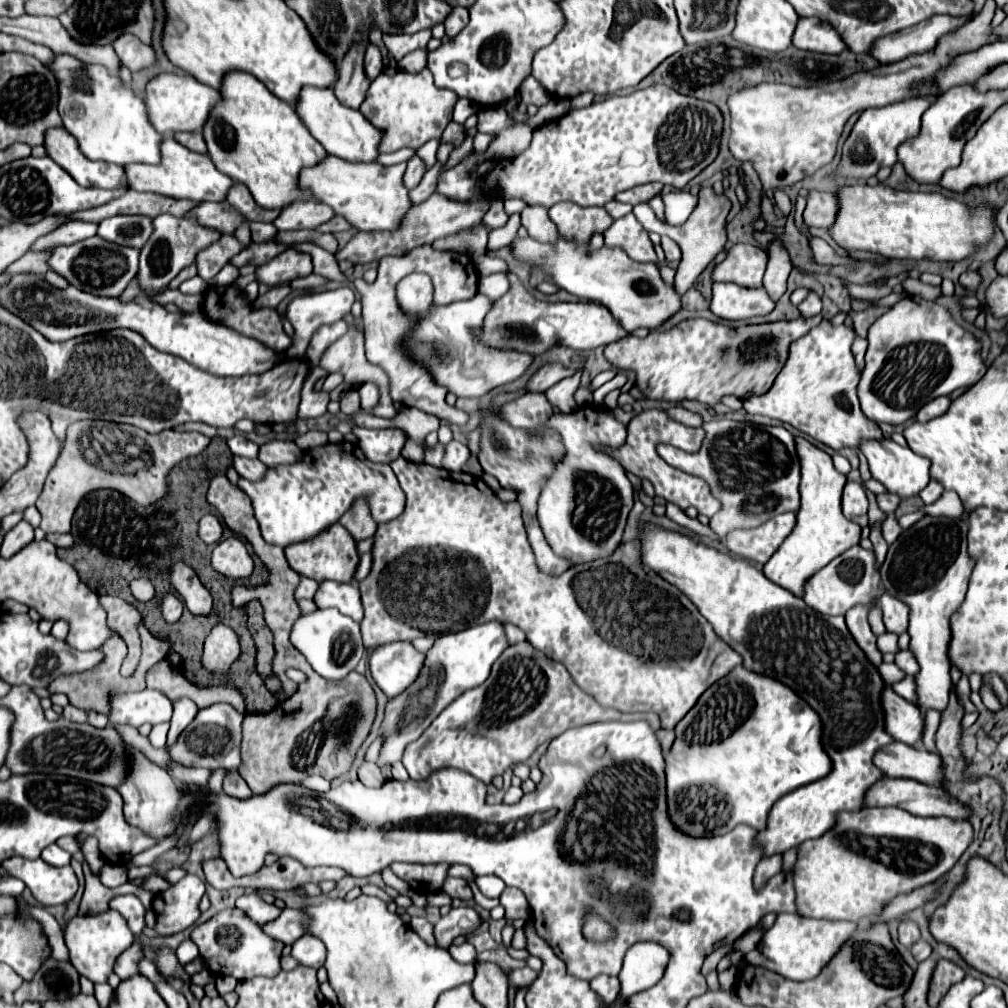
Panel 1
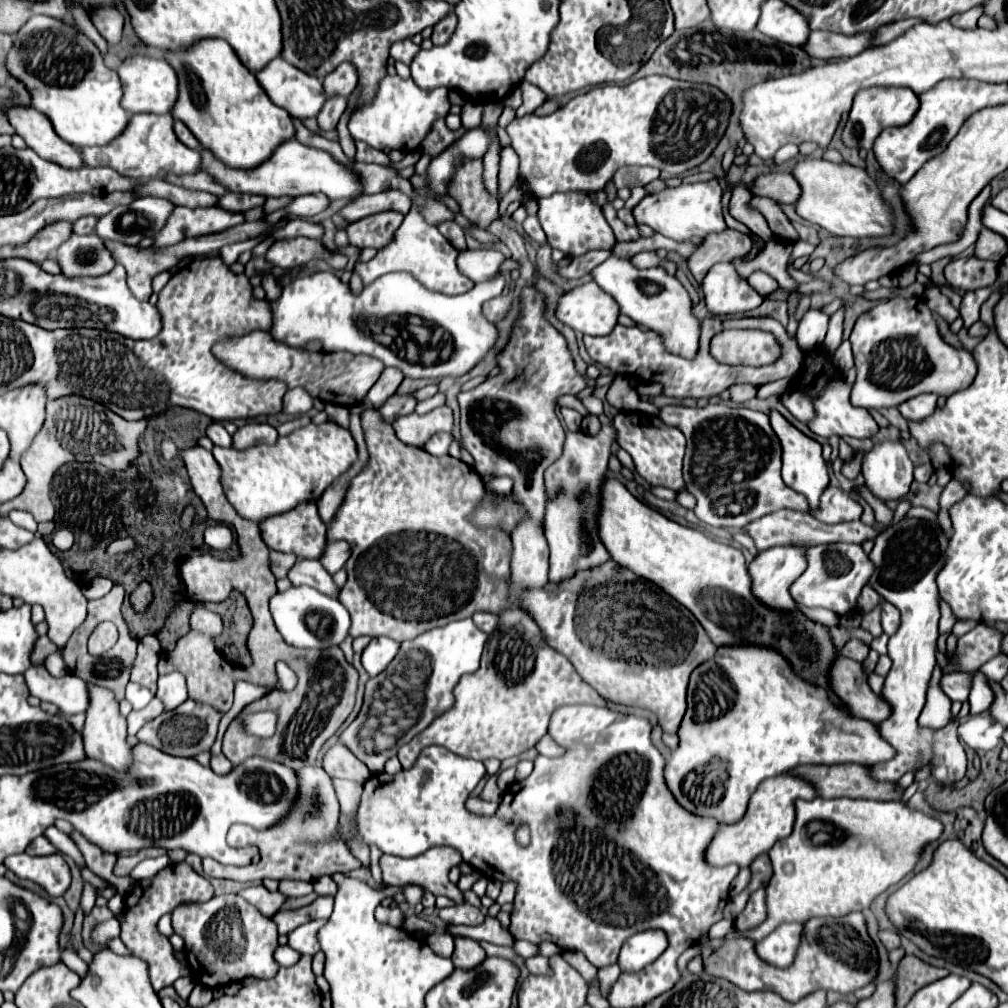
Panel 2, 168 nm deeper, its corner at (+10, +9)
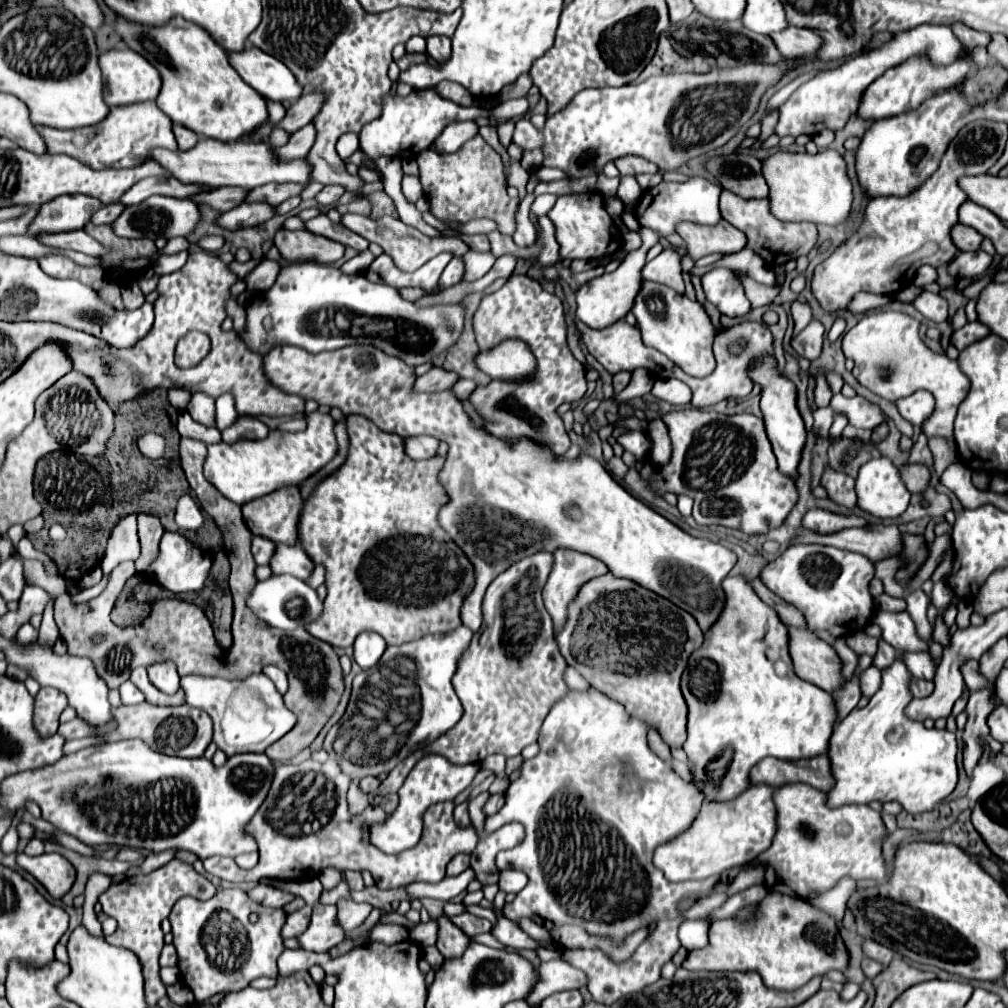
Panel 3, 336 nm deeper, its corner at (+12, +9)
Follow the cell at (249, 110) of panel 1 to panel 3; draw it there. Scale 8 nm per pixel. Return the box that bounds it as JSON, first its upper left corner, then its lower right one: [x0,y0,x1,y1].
[116,17,268,143]

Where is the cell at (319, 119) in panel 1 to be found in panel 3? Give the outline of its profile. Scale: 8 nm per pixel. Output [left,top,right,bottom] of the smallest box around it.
[230,47,304,105]

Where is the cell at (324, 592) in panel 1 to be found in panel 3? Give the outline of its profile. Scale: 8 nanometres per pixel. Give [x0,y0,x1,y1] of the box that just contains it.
[270,545,314,581]

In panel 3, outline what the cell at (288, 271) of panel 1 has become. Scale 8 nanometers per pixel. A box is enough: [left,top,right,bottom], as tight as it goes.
[274,229,344,265]

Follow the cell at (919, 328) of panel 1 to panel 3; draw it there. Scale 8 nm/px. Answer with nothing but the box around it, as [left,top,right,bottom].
[842,309,970,439]

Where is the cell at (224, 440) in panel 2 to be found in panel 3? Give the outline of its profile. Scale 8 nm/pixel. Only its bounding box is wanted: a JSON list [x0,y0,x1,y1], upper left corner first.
[188,395,216,427]

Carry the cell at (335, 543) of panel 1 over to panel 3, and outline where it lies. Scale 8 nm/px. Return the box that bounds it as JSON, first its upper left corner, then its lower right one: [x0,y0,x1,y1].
[242,487,304,545]

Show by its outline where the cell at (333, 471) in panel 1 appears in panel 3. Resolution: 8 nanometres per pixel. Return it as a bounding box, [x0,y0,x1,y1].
[204,413,338,505]

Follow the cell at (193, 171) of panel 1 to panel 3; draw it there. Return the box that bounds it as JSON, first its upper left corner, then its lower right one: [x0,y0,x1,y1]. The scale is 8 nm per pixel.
[38,103,178,169]

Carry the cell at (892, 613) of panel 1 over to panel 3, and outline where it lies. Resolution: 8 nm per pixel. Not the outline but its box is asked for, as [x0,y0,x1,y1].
[872,611,928,651]

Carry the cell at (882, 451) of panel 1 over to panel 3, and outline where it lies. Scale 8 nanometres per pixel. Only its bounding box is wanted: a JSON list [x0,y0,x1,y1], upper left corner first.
[856,457,910,519]

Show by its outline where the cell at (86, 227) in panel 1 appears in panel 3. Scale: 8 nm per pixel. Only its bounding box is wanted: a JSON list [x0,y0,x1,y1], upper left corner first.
[90,203,122,225]

